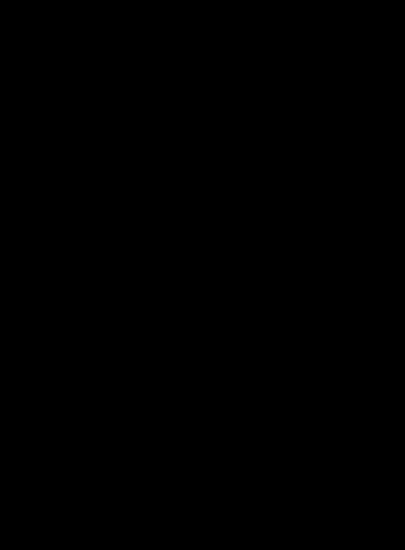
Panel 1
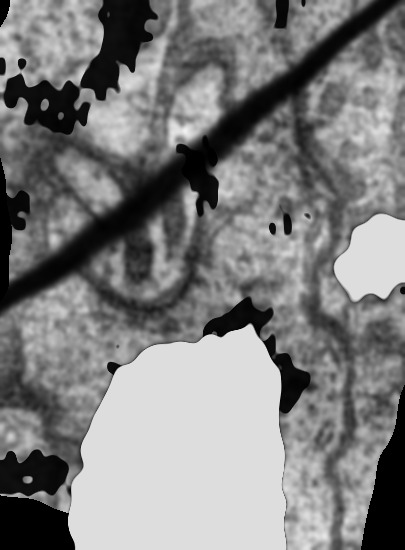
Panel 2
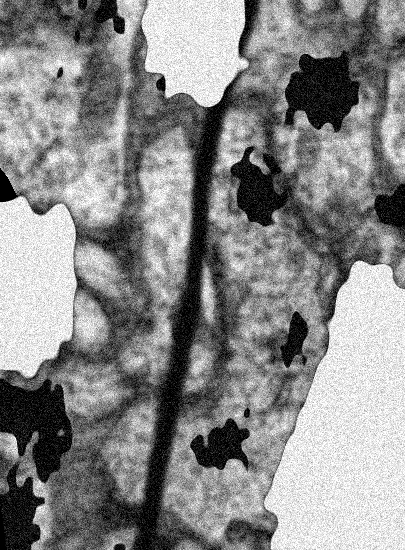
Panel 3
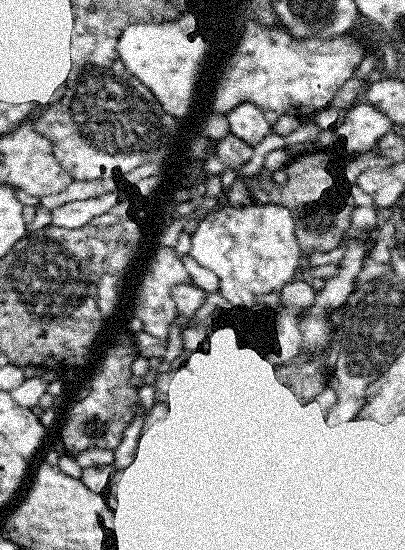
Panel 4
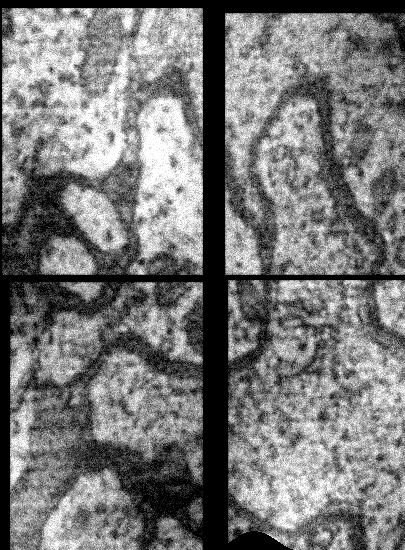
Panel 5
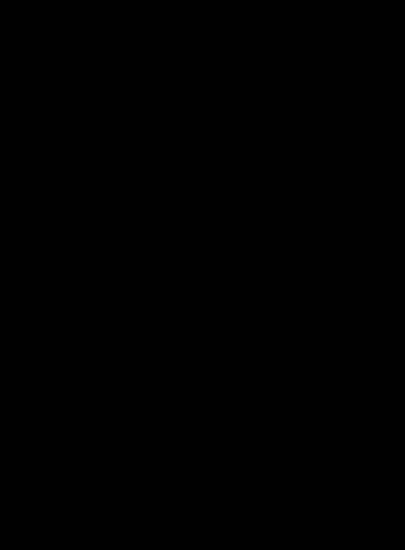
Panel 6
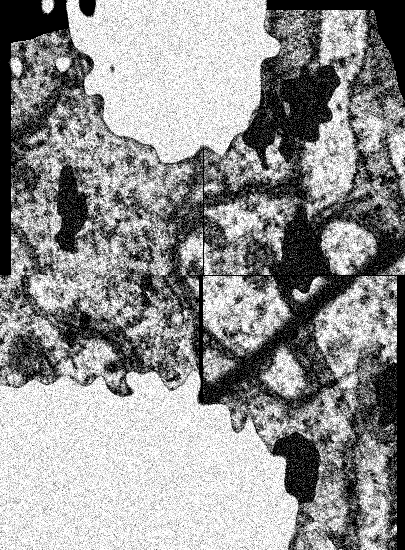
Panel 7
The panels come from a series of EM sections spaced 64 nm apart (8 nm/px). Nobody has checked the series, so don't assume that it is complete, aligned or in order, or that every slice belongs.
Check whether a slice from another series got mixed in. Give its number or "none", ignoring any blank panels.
4

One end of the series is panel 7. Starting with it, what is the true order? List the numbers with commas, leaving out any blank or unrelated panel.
7, 5, 3, 2

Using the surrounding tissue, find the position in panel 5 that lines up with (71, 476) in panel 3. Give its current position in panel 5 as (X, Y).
(47, 412)

